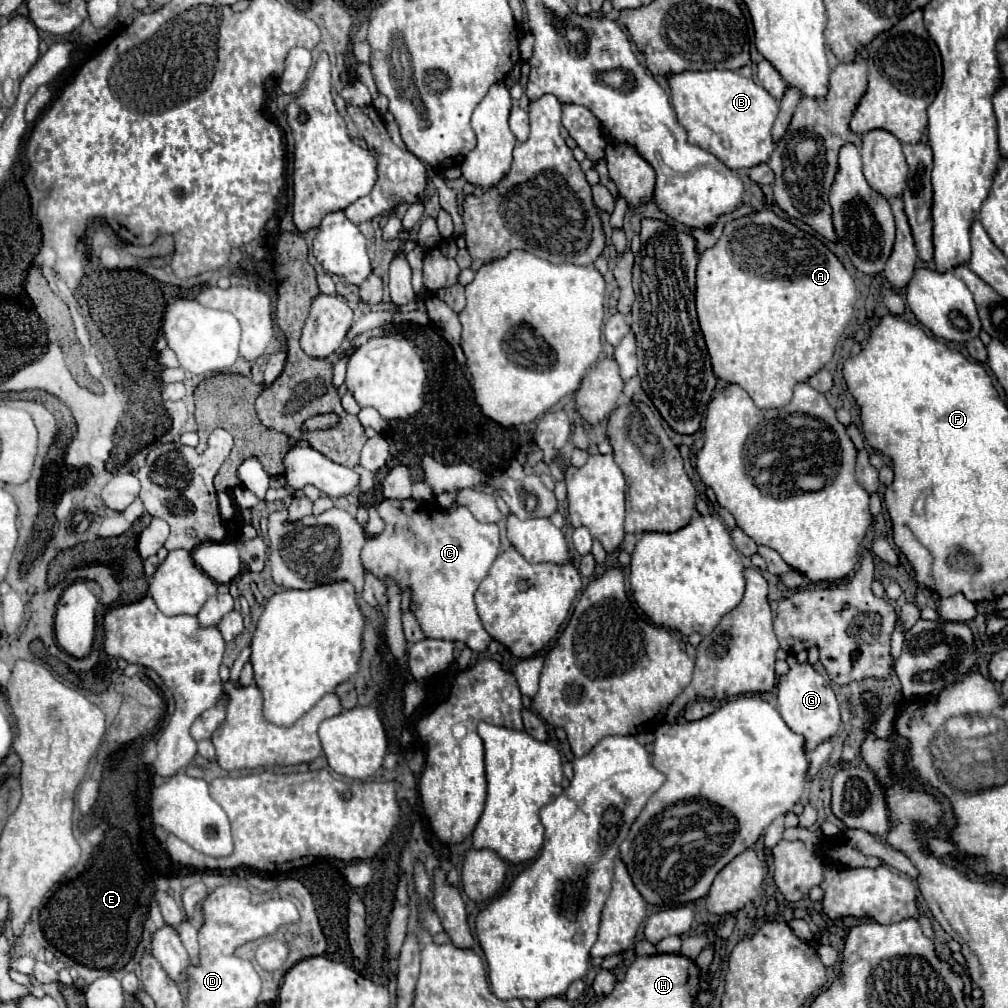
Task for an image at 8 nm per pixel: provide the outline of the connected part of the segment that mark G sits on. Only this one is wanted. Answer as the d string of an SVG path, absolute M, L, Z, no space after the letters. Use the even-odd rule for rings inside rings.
M788 655L790 671L780 677L776 689L778 689L778 711L784 719L784 723L804 737L804 749L814 751L818 745L822 745L826 739L834 737L840 727L840 707L836 701L836 695L832 691L832 685L826 677L814 671L808 663L796 663L794 655Z

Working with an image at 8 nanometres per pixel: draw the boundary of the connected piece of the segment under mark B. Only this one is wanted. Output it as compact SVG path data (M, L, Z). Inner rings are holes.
M726 69L726 71L684 71L684 73L672 73L672 75L668 75L666 79L668 79L668 85L670 85L672 105L674 105L674 109L676 109L678 121L680 121L680 125L682 125L682 127L686 129L686 133L688 133L688 143L694 143L694 145L710 151L712 155L716 155L716 157L718 157L726 167L730 167L730 169L744 169L744 167L748 169L748 167L760 165L760 163L764 163L764 161L770 159L770 155L772 155L772 151L774 151L774 143L772 143L770 131L772 131L772 125L774 125L774 119L776 119L776 113L778 113L778 101L776 101L762 85L758 85L758 83L752 81L752 79L742 77L742 75L736 73L736 71L728 71L728 69Z

